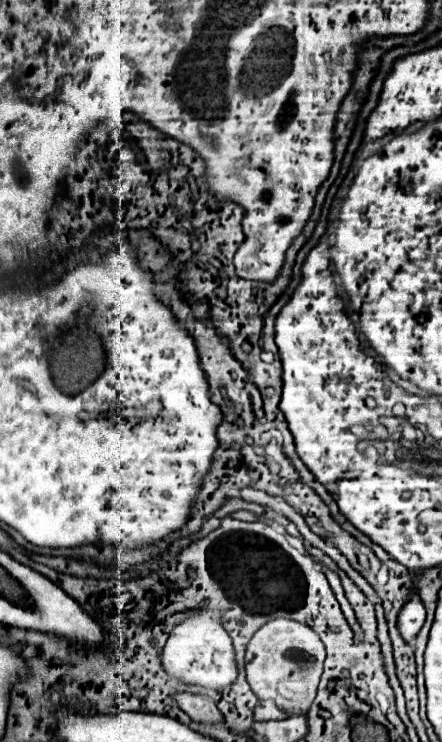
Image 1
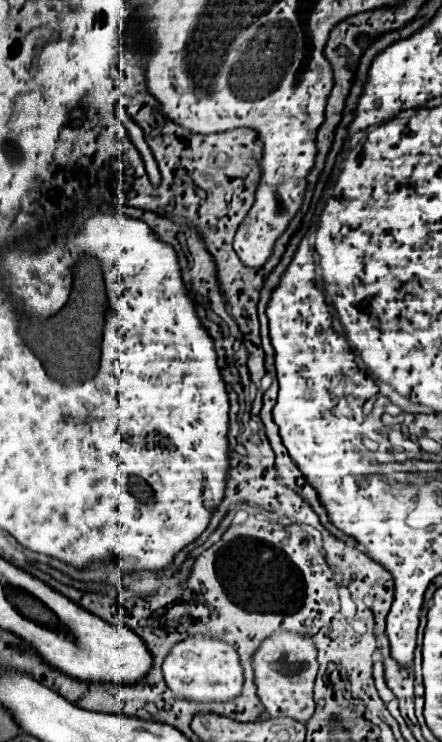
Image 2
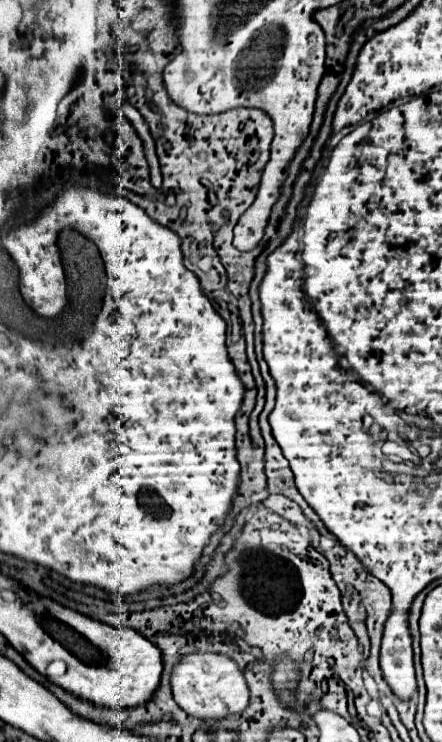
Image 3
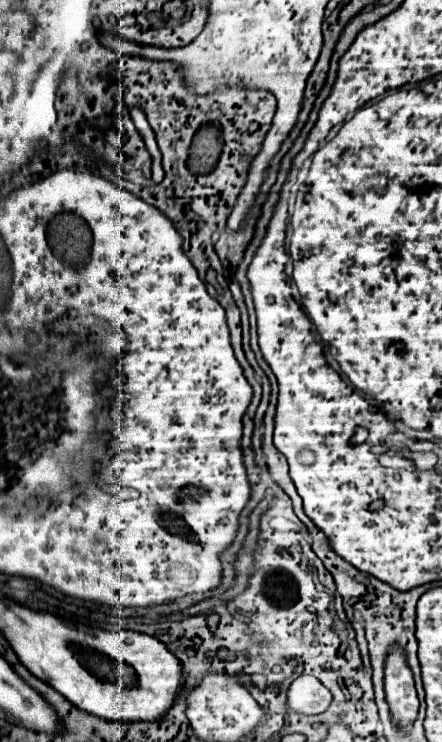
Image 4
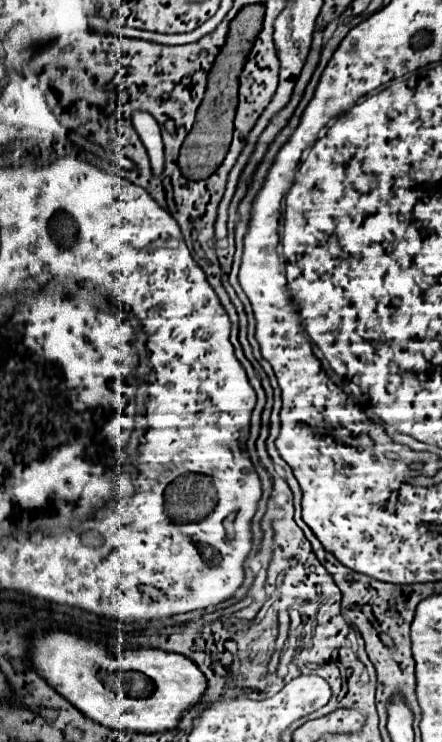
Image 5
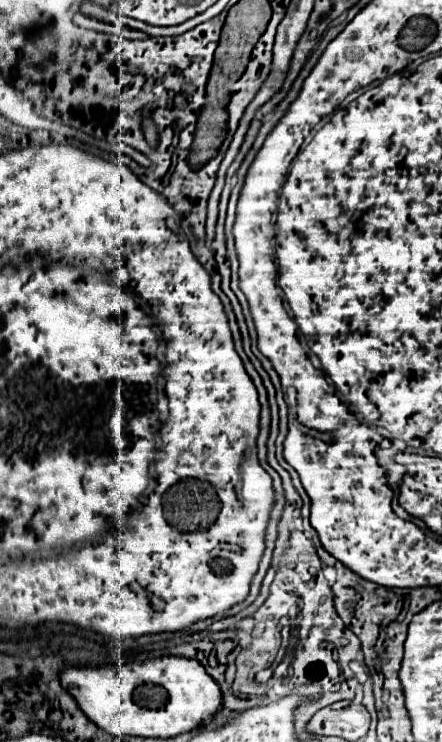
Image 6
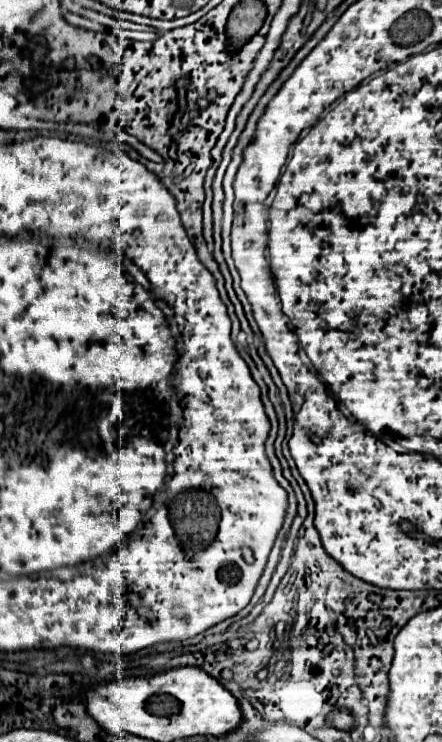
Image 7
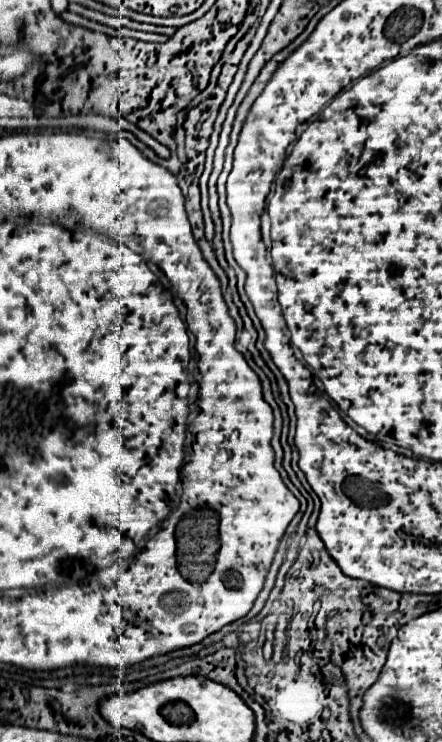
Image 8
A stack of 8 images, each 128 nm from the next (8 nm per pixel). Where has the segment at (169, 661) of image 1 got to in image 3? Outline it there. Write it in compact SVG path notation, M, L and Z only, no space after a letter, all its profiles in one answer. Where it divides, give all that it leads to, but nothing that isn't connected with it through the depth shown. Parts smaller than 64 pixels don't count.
M192 652L180 660L172 672L172 694L176 704L194 718L226 718L230 714L244 712L248 708L250 692L246 680L234 660L212 654L212 652Z

